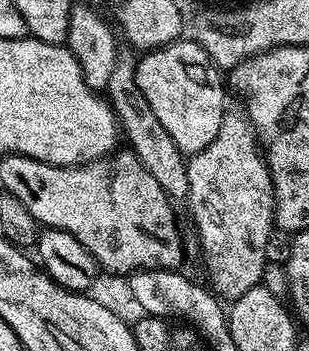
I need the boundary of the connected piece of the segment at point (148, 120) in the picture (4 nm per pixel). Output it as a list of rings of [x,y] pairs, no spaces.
[[[121,39],[117,43],[117,58],[115,68],[111,70],[111,79],[107,90],[107,100],[113,109],[113,114],[117,117],[120,132],[129,140],[128,148],[143,163],[147,171],[151,171],[151,176],[159,187],[169,196],[174,203],[184,202],[189,196],[187,187],[187,157],[175,147],[175,139],[167,135],[167,130],[163,128],[163,123],[155,119],[155,111],[147,103],[143,96],[143,91],[139,91],[137,86],[137,63],[139,57],[132,45],[128,41]]]

